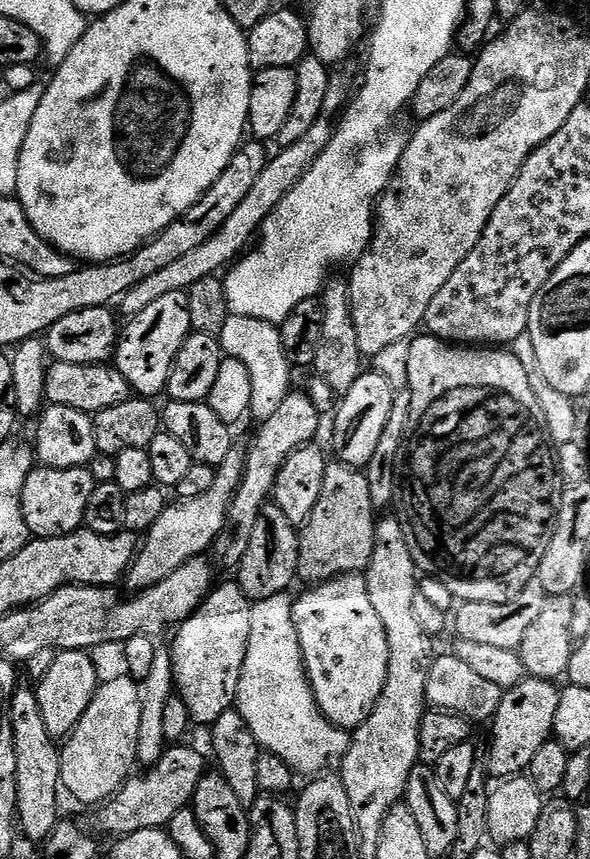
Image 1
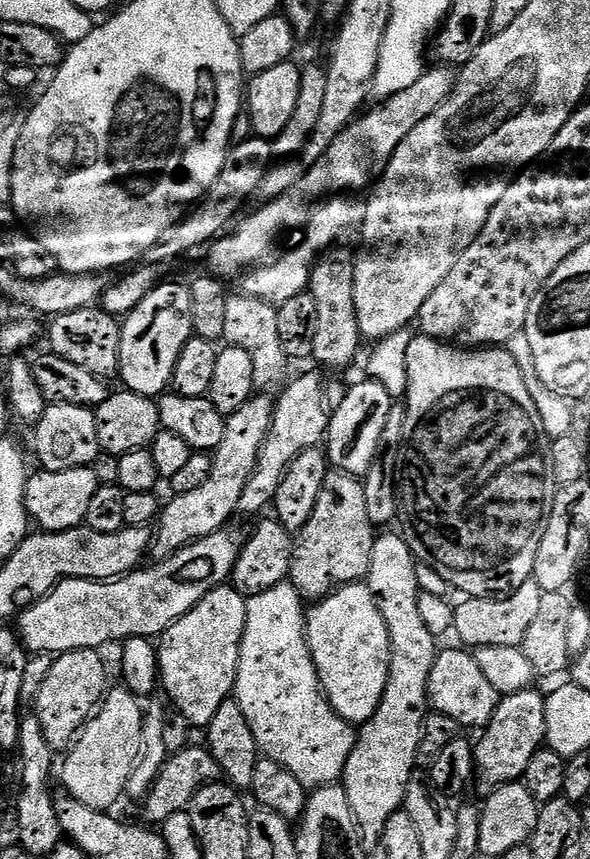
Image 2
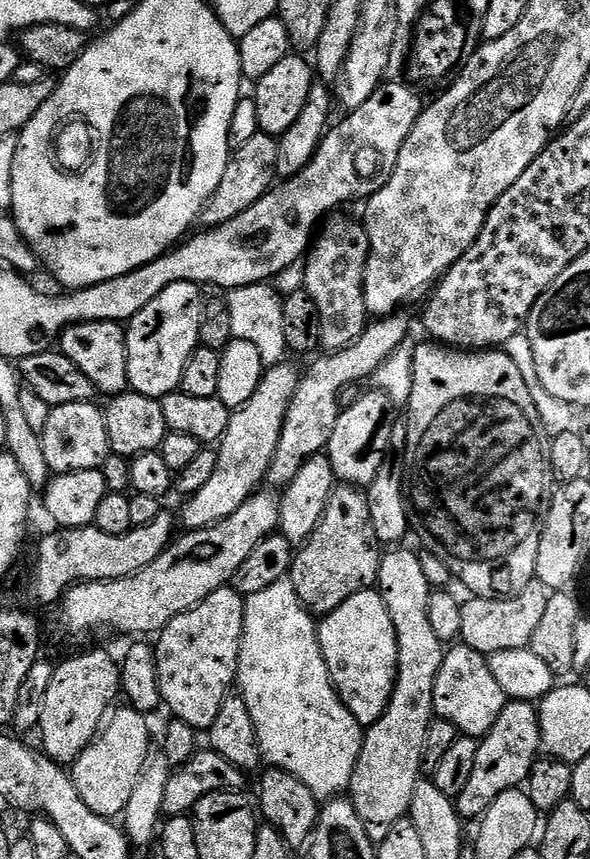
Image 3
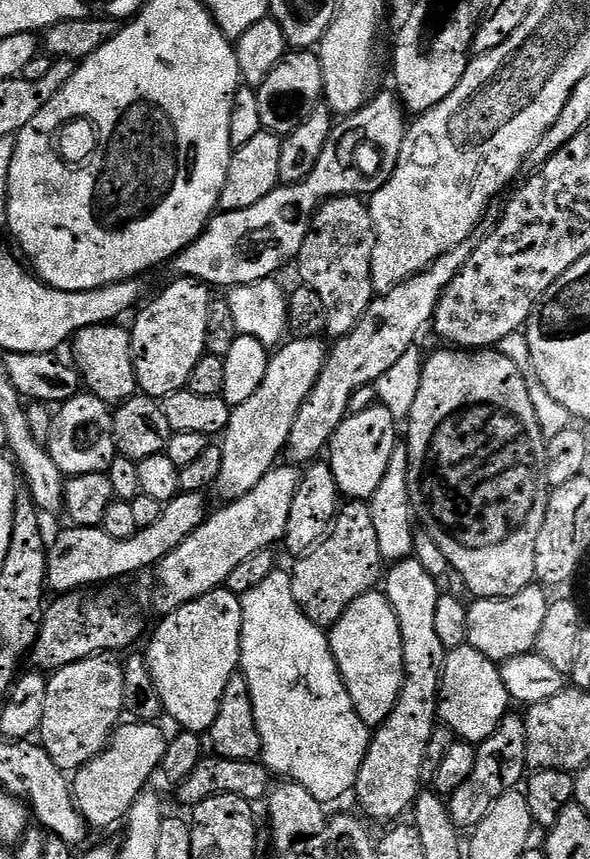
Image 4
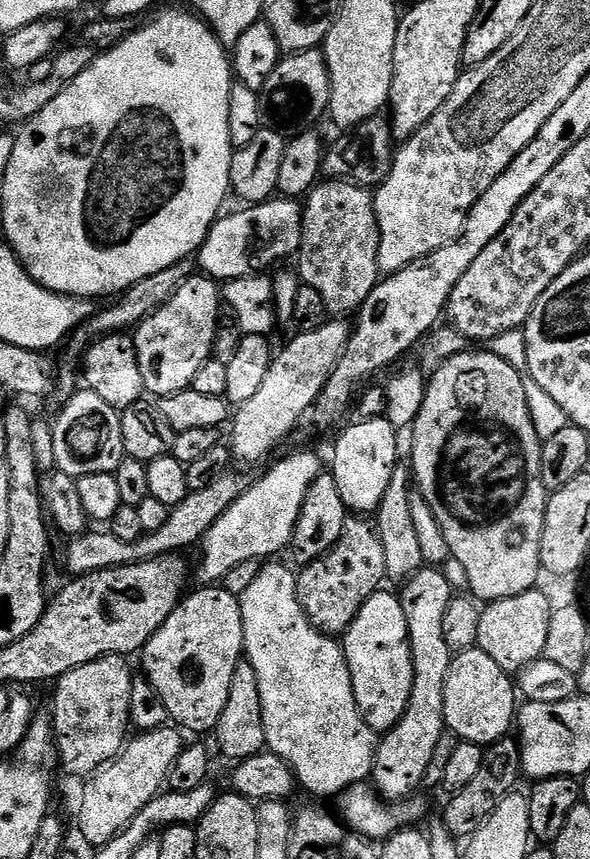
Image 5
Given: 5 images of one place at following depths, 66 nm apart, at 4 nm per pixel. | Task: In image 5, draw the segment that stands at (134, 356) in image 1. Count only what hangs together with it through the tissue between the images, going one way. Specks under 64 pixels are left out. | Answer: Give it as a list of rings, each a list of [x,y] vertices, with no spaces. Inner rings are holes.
[[[195,274],[161,308],[150,313],[134,328],[138,367],[142,370],[145,393],[163,398],[192,387],[202,362],[213,359],[216,329],[222,323],[222,288],[211,276]]]

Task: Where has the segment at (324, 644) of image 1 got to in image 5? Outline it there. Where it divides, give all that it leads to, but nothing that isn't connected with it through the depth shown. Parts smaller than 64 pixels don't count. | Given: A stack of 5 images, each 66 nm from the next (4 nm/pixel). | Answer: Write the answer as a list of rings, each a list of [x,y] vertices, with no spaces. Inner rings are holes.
[[[381,590],[366,598],[366,606],[358,610],[358,616],[343,633],[342,647],[350,666],[354,698],[362,718],[377,734],[390,731],[402,714],[406,714],[410,690],[414,690],[414,662],[406,626],[406,610],[402,610],[399,595],[395,591]]]

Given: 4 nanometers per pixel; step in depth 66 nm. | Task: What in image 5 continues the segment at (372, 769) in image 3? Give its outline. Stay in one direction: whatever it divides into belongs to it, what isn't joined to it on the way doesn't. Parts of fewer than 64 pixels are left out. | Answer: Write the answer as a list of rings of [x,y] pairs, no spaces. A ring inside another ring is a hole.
[[[425,566],[403,581],[404,592],[399,593],[402,610],[406,610],[406,626],[410,638],[410,650],[414,662],[414,690],[410,690],[410,702],[406,714],[390,731],[379,737],[376,745],[371,783],[377,793],[389,802],[407,800],[417,787],[423,785],[426,766],[434,758],[438,738],[444,727],[444,691],[446,674],[452,665],[453,652],[446,646],[442,635],[442,621],[446,618],[446,606],[454,599],[450,582],[436,566]]]

